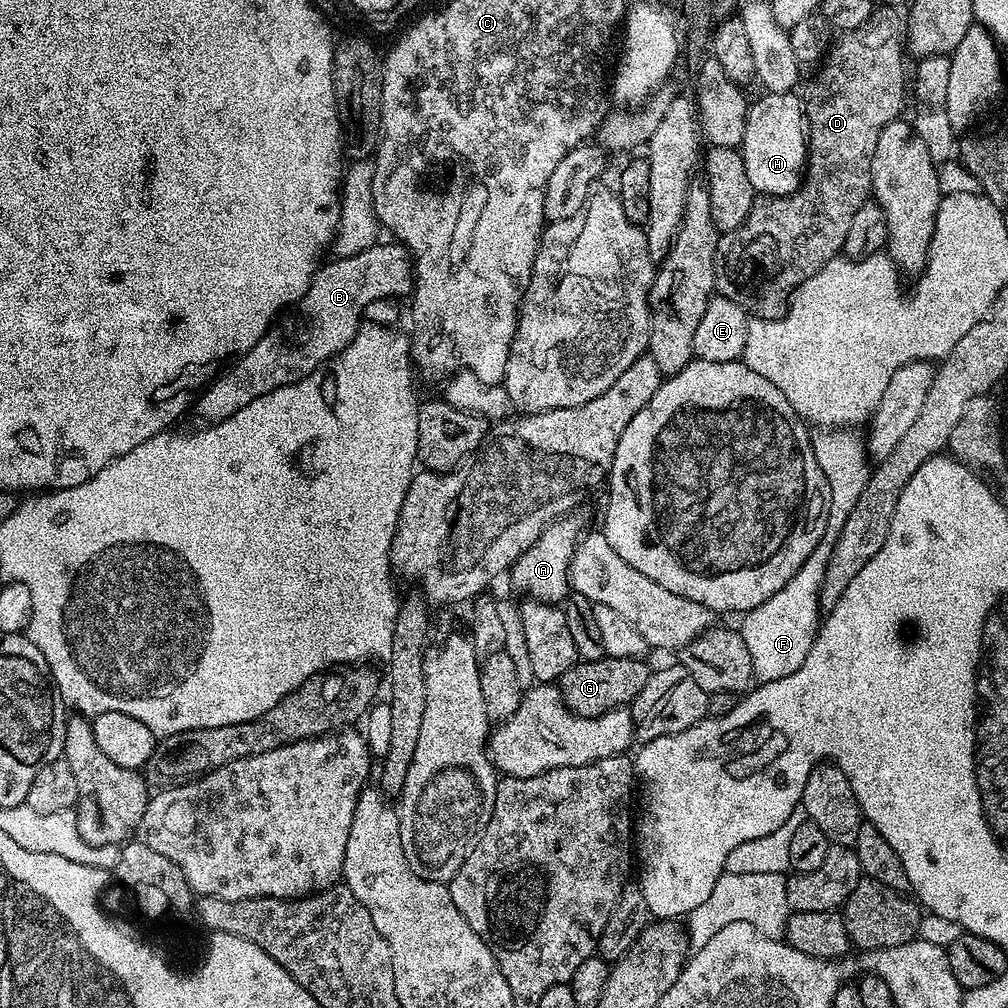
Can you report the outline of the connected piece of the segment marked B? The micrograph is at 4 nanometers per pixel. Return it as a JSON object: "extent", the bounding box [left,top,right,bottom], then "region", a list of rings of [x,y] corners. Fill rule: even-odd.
{"extent":[194,242,414,423],"region":[[[378,242],[373,248],[362,250],[357,256],[342,256],[332,258],[329,264],[328,261],[321,263],[316,273],[312,275],[306,294],[298,301],[300,321],[289,332],[265,331],[264,337],[250,351],[235,357],[233,364],[203,389],[194,404],[194,412],[196,408],[197,414],[204,419],[201,421],[216,423],[225,420],[242,406],[250,406],[254,398],[262,398],[262,394],[270,394],[275,388],[281,388],[287,384],[297,384],[299,380],[310,375],[315,368],[320,367],[321,364],[327,364],[333,356],[340,355],[340,351],[356,336],[366,306],[369,306],[370,302],[388,297],[411,297],[414,287],[413,257],[403,244],[391,243]]]}

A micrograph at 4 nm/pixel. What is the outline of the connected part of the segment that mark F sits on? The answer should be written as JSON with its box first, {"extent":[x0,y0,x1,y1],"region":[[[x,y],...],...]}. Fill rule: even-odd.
{"extent":[738,430,870,683],"region":[[[824,430],[821,436],[812,436],[814,458],[818,458],[818,466],[822,466],[822,474],[826,474],[828,483],[828,525],[824,536],[814,554],[806,558],[798,574],[794,574],[794,578],[790,578],[790,582],[786,582],[786,586],[774,594],[774,598],[766,598],[762,606],[743,613],[741,620],[744,621],[738,624],[739,634],[746,642],[746,650],[750,650],[753,677],[759,683],[774,682],[794,674],[794,670],[806,662],[806,654],[810,654],[810,646],[822,620],[820,587],[831,560],[832,547],[838,542],[846,518],[867,485],[870,473],[870,457],[865,441],[861,437],[859,440],[852,432],[855,431]]]}

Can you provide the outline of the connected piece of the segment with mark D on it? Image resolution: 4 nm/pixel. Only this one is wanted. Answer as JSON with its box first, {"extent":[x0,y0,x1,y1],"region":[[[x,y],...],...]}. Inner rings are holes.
{"extent":[714,6,903,320],"region":[[[880,6],[873,7],[865,24],[831,45],[824,69],[803,85],[808,159],[800,189],[789,196],[753,199],[746,222],[717,239],[714,266],[719,295],[738,302],[753,317],[775,320],[787,312],[792,293],[806,278],[841,255],[854,214],[872,196],[870,162],[878,134],[903,113],[903,52],[901,13]]]}

